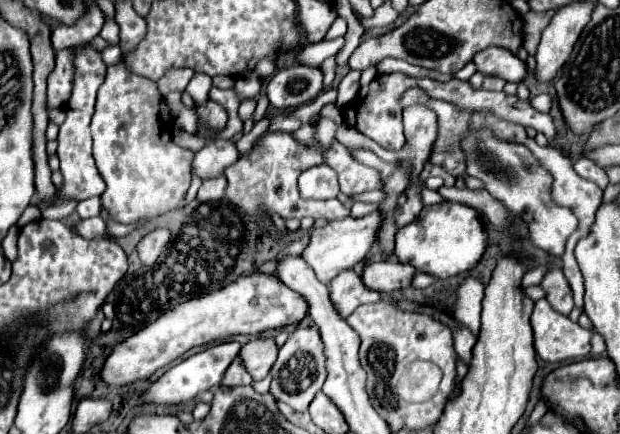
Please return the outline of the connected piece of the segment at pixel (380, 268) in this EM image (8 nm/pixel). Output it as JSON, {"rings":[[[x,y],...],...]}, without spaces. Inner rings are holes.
{"rings":[[[378,261],[366,263],[362,273],[362,283],[380,293],[392,293],[396,289],[410,287],[410,279],[416,273],[412,265],[402,265],[398,261]]]}

